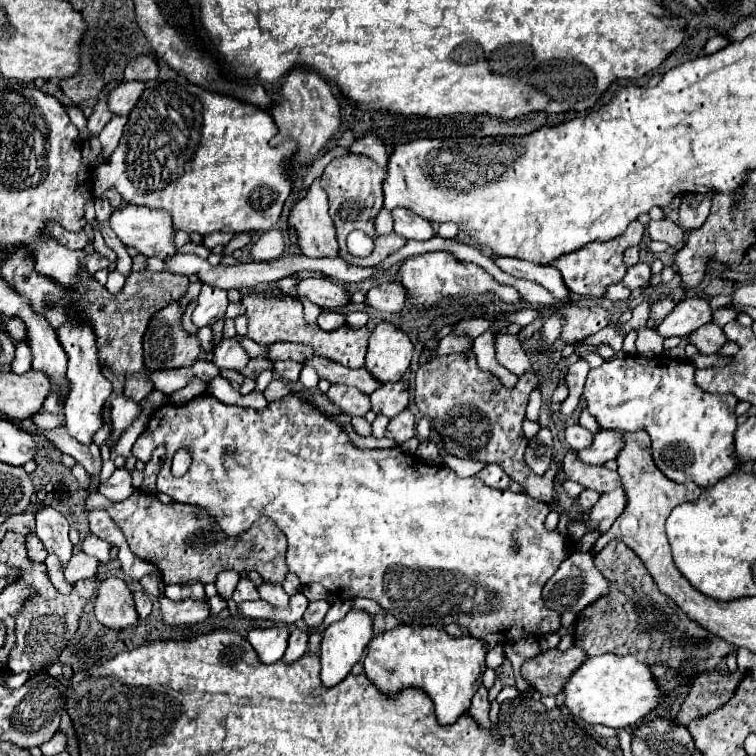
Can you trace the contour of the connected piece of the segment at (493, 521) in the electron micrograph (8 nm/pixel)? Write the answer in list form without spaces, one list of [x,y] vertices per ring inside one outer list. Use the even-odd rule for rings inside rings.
[[[203,393],[183,405],[165,403],[163,407],[159,407],[155,411],[151,421],[147,423],[147,429],[135,441],[133,457],[147,463],[157,445],[167,447],[167,461],[163,463],[161,473],[157,477],[157,491],[169,495],[173,501],[191,503],[191,505],[199,505],[199,507],[207,509],[207,513],[211,513],[211,517],[215,517],[215,521],[227,535],[245,533],[245,529],[251,527],[253,521],[257,521],[257,517],[261,517],[261,515],[273,517],[273,521],[279,525],[279,529],[287,535],[289,571],[295,573],[303,585],[321,583],[327,591],[331,591],[333,595],[345,597],[345,599],[349,599],[349,597],[375,599],[387,613],[395,615],[401,623],[407,623],[413,627],[435,625],[435,627],[443,629],[449,623],[457,623],[457,625],[467,627],[475,639],[483,639],[483,641],[497,639],[499,643],[511,643],[511,641],[519,641],[519,639],[527,639],[527,637],[541,637],[547,633],[557,633],[561,629],[561,615],[557,611],[545,607],[541,591],[543,591],[543,585],[551,579],[551,575],[559,569],[559,565],[567,557],[571,557],[573,549],[567,549],[569,541],[557,529],[549,531],[545,527],[545,517],[549,515],[551,509],[547,503],[543,503],[539,499],[531,499],[523,493],[513,493],[509,489],[487,487],[477,477],[461,479],[449,467],[429,465],[419,457],[415,459],[413,455],[403,453],[399,447],[395,447],[395,449],[359,449],[353,445],[353,441],[349,439],[349,435],[343,431],[343,427],[337,421],[331,421],[329,417],[321,415],[319,411],[315,411],[313,407],[309,407],[295,395],[287,395],[279,401],[273,401],[265,409],[259,409],[259,411],[251,409],[251,407],[225,405],[211,393]],[[179,449],[187,449],[191,453],[193,463],[183,477],[173,477],[171,459]]]

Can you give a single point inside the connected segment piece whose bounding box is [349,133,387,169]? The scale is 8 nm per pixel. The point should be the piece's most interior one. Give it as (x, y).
(369, 145)

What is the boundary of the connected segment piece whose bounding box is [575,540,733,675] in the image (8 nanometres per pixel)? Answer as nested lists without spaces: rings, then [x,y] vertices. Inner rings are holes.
[[[623,541],[607,543],[595,555],[595,567],[601,569],[611,583],[611,593],[577,617],[575,643],[589,655],[635,655],[647,663],[679,665],[683,673],[699,675],[699,671],[715,669],[723,657],[733,651],[729,643],[713,637],[703,627],[695,625],[695,621],[687,619],[687,615],[657,589],[649,571]]]

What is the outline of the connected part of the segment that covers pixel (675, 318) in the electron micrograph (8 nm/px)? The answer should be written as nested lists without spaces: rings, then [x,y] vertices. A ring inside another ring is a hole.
[[[689,297],[679,301],[673,311],[657,327],[661,337],[685,337],[713,319],[713,309],[707,299]]]

